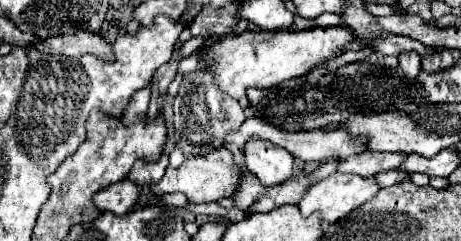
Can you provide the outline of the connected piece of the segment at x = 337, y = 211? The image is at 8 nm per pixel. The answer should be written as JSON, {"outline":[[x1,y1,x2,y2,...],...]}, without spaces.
{"outline":[[335,172,317,182,301,200,299,208,303,216,321,212,325,222,337,222,351,210,369,202,379,192,375,178,363,178,355,174]]}

